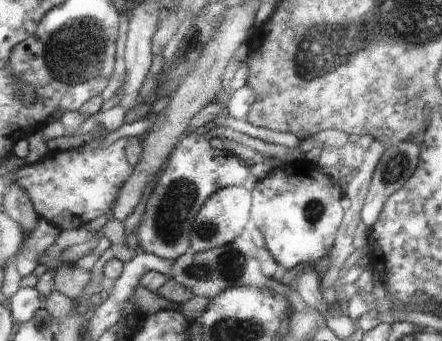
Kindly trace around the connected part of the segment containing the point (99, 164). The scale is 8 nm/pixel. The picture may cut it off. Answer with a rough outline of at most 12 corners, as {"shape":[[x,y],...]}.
{"shape":[[129,137],[18,170],[61,231],[105,215],[132,177]]}

